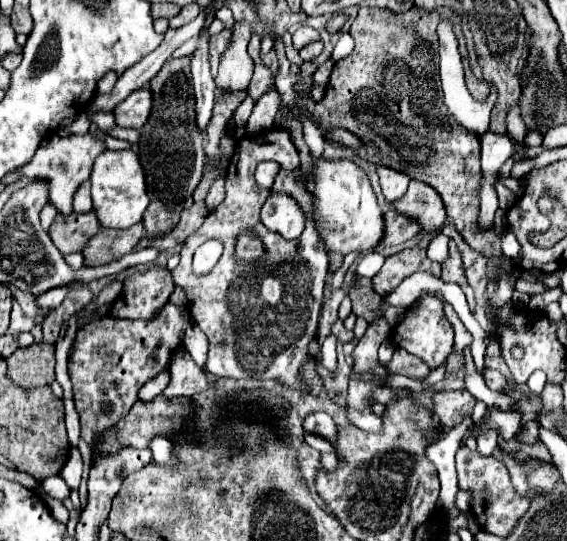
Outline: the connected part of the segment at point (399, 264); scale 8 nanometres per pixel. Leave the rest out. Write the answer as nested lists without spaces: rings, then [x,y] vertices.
[[[409,247],[401,253],[395,253],[387,257],[387,263],[381,267],[381,271],[373,277],[373,287],[379,295],[391,293],[405,277],[409,277],[415,271],[427,271],[435,276],[440,276],[441,264],[435,264],[427,257],[427,247]]]

